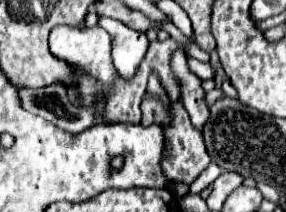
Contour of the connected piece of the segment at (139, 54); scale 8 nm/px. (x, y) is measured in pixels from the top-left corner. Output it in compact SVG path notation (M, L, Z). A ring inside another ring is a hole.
M107 17L99 19L99 27L103 27L107 33L111 33L113 65L125 79L131 79L147 51L147 45L149 45L145 33L127 29L127 25L123 25L121 21L107 19Z

